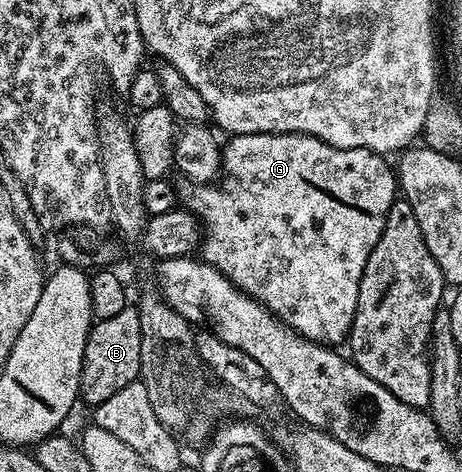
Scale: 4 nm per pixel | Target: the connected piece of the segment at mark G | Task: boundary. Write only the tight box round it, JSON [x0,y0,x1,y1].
[177,131,399,345]

